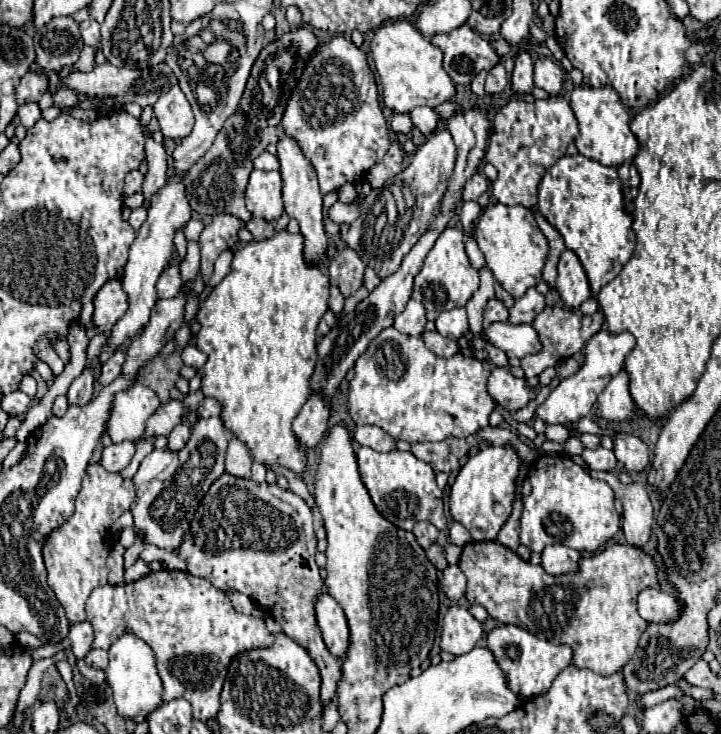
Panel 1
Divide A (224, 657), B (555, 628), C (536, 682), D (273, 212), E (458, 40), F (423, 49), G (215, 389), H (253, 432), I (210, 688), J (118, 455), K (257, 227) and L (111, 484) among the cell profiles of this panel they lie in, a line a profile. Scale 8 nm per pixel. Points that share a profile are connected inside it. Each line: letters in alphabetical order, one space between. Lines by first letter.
A I
B
C
D
E
F
G H
J
K
L

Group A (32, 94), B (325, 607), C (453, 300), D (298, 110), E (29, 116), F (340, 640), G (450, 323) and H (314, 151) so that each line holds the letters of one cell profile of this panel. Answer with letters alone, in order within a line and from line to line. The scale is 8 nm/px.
A
B F
C
D H
E
G

